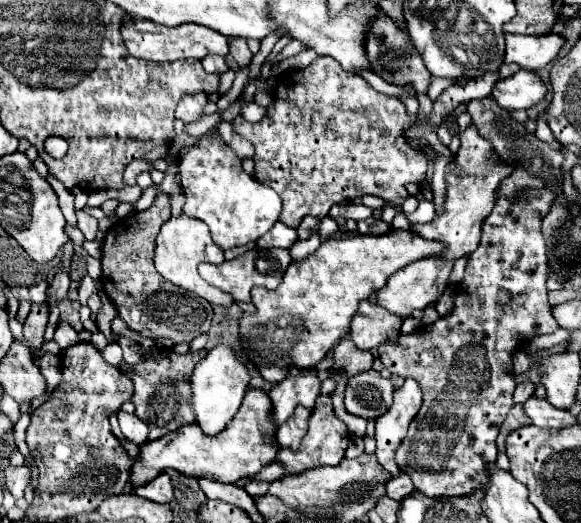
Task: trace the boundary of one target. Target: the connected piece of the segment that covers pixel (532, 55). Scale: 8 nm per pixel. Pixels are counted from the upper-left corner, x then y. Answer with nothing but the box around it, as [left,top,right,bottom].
[505,34,565,70]

